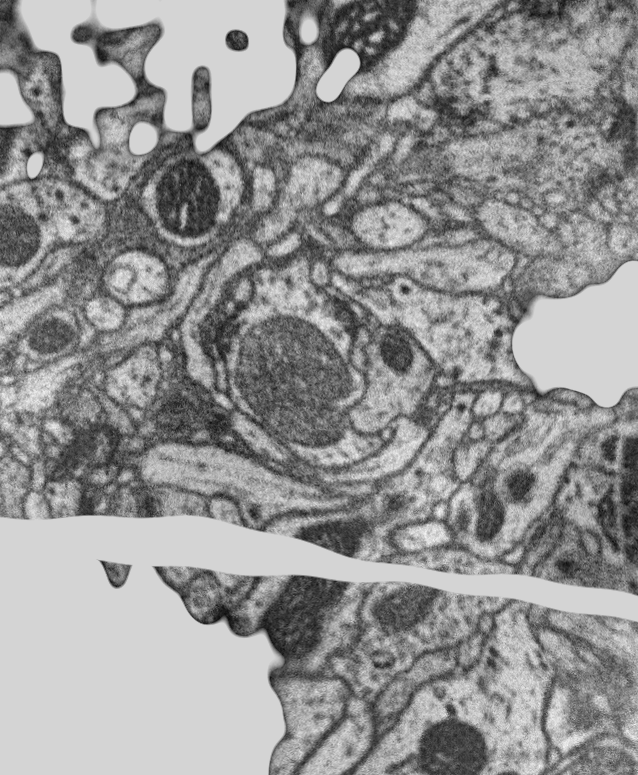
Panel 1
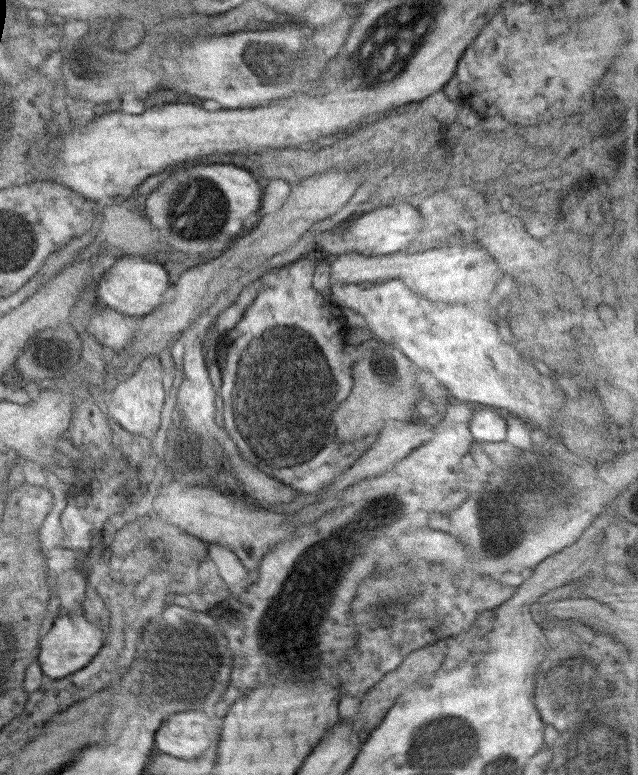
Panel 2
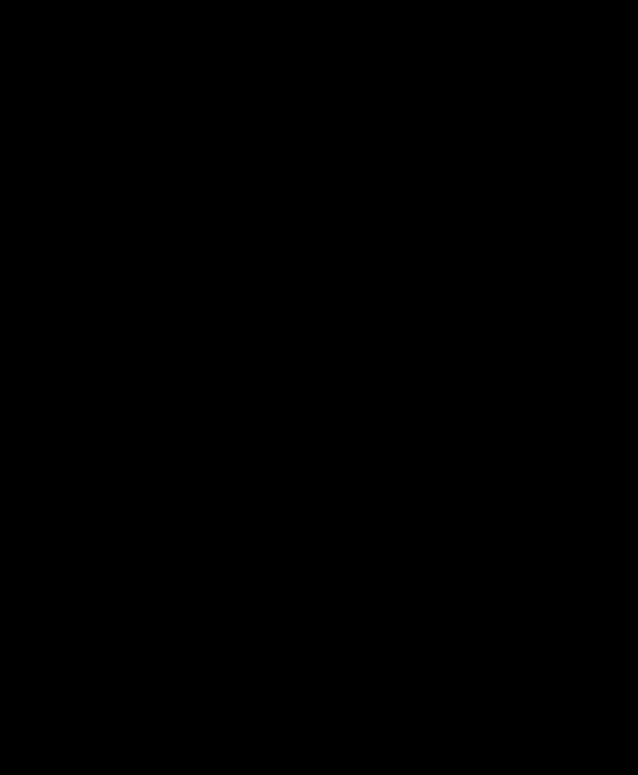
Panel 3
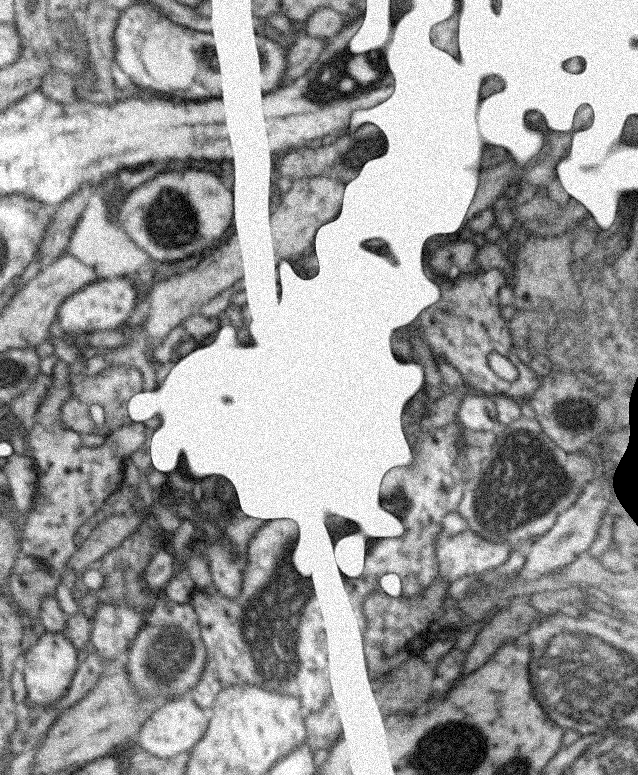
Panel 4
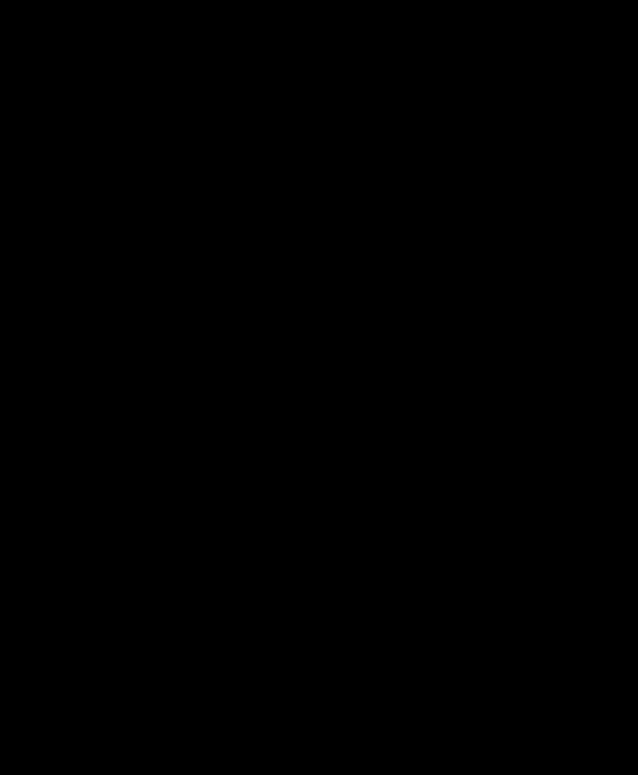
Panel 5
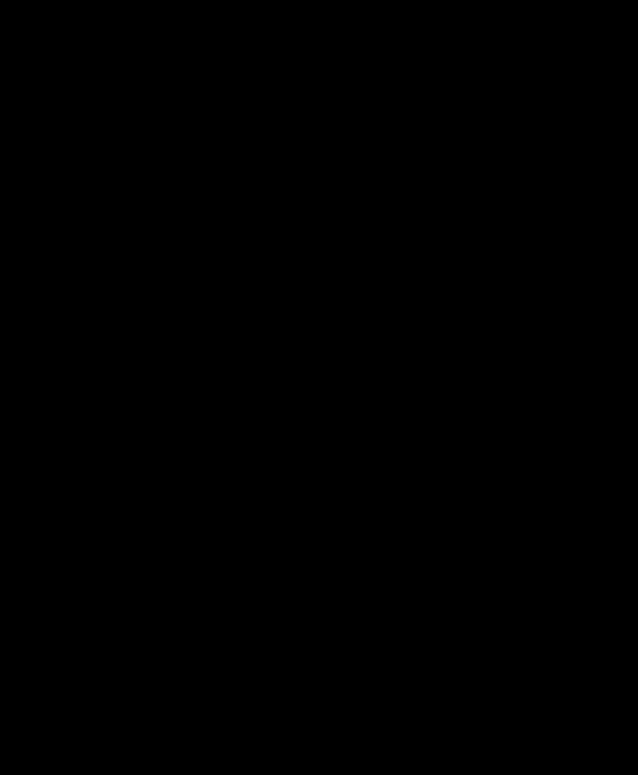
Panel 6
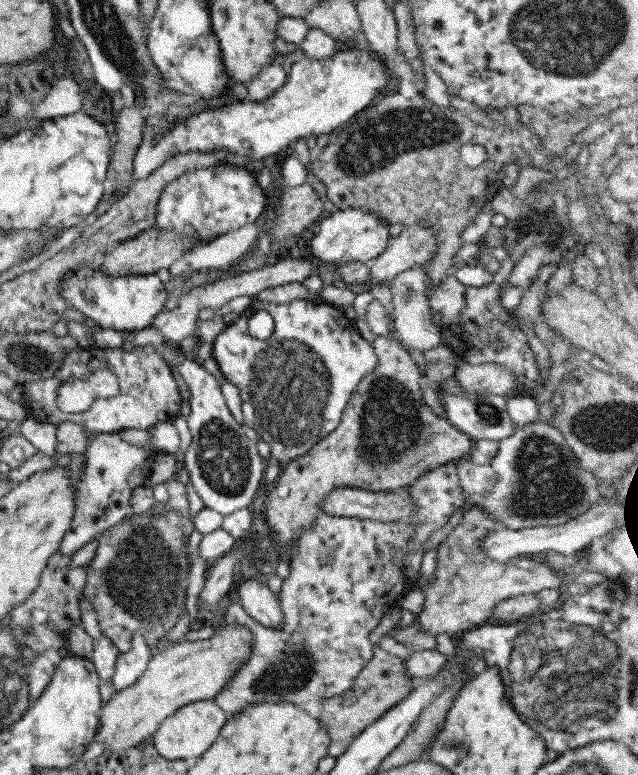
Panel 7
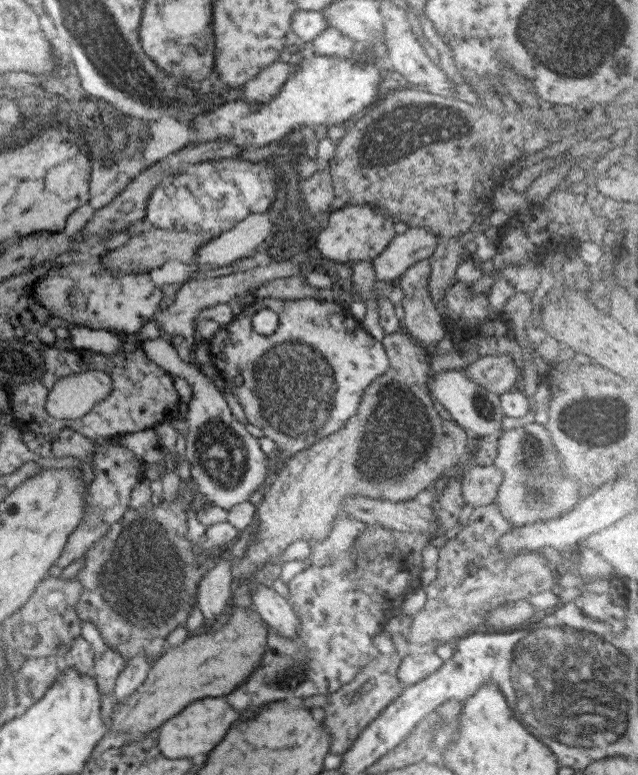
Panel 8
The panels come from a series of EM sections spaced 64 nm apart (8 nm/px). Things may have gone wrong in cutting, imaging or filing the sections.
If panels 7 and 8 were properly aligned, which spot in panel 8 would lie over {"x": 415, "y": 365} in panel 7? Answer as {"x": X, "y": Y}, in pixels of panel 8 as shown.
{"x": 421, "y": 365}

